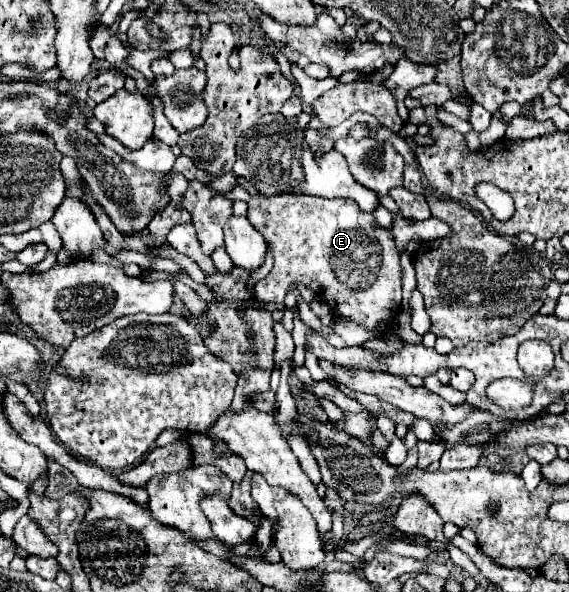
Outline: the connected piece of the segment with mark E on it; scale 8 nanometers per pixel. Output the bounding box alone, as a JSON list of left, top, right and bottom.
[246,193,402,331]

